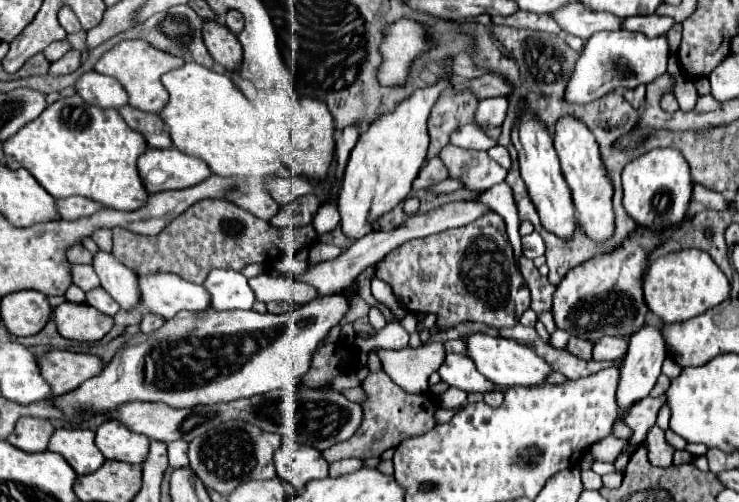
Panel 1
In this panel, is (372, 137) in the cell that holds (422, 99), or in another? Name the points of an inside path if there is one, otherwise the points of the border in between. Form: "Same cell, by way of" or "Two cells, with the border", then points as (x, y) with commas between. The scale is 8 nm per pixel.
Same cell, by way of (406, 133)

